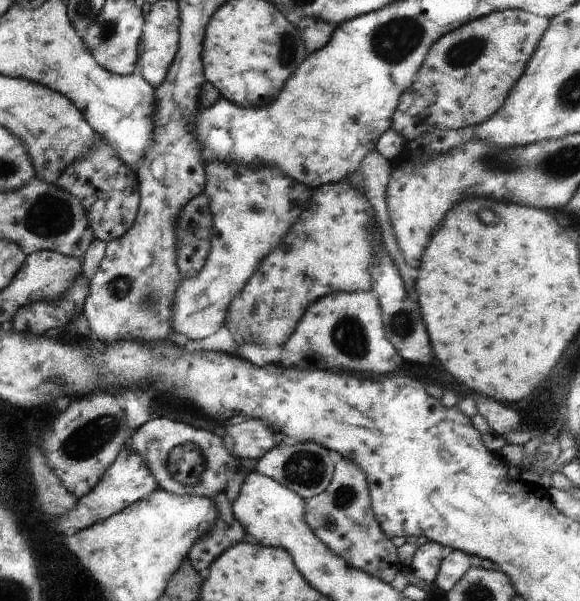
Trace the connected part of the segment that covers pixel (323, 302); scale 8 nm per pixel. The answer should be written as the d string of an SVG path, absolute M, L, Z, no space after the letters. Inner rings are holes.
M371 291L353 293L334 293L316 300L304 312L289 340L282 345L279 365L297 368L325 368L331 370L359 370L359 372L375 372L375 374L393 374L404 358L397 352L392 342L386 337L382 312L378 298Z

